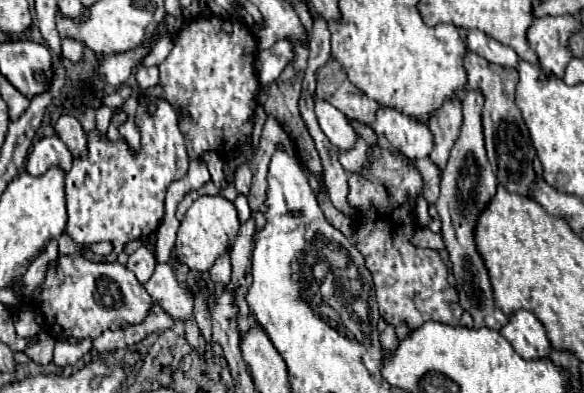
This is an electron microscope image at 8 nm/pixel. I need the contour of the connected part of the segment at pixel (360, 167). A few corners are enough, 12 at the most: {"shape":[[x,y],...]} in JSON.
{"shape":[[358,137],[354,151],[340,151],[340,163],[350,173],[368,169],[366,143]]}

